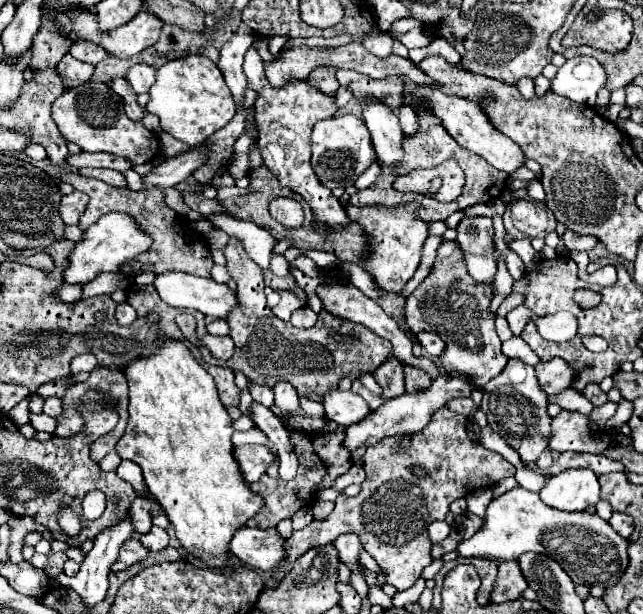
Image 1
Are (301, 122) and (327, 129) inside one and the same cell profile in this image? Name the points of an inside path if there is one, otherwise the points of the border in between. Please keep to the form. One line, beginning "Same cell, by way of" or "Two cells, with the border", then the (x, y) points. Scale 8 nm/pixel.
Two cells, with the border (332, 191), (318, 180), (312, 168), (311, 133), (313, 127), (318, 122), (337, 115)

